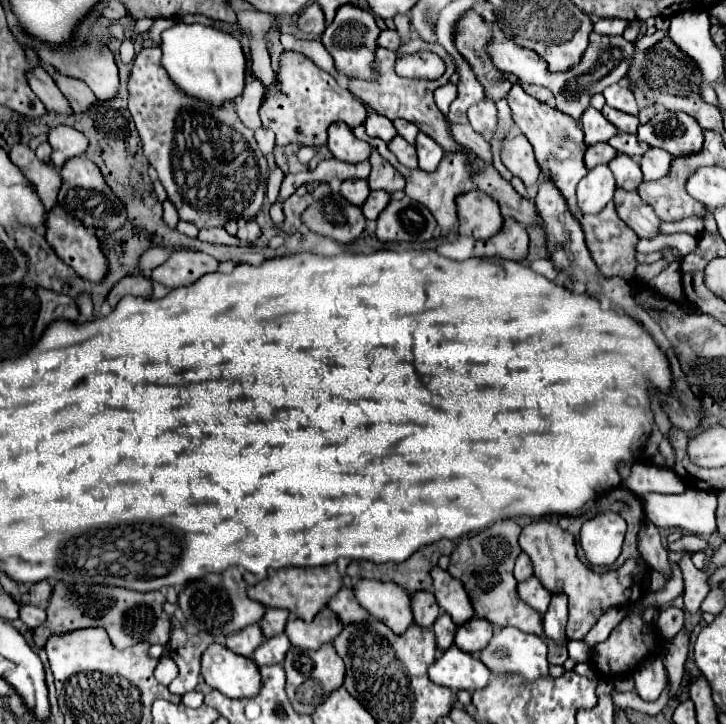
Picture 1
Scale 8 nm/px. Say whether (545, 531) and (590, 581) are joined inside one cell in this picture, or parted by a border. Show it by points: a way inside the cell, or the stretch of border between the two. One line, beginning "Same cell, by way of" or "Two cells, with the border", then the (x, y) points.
Same cell, by way of (552, 536), (566, 564)

